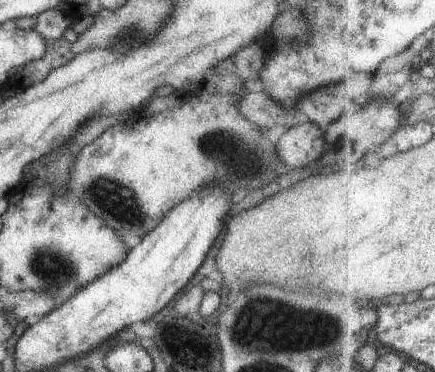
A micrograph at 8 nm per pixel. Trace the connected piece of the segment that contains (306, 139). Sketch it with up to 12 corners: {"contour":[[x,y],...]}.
{"contour":[[294,125],[275,144],[290,169],[316,164],[325,131]]}

